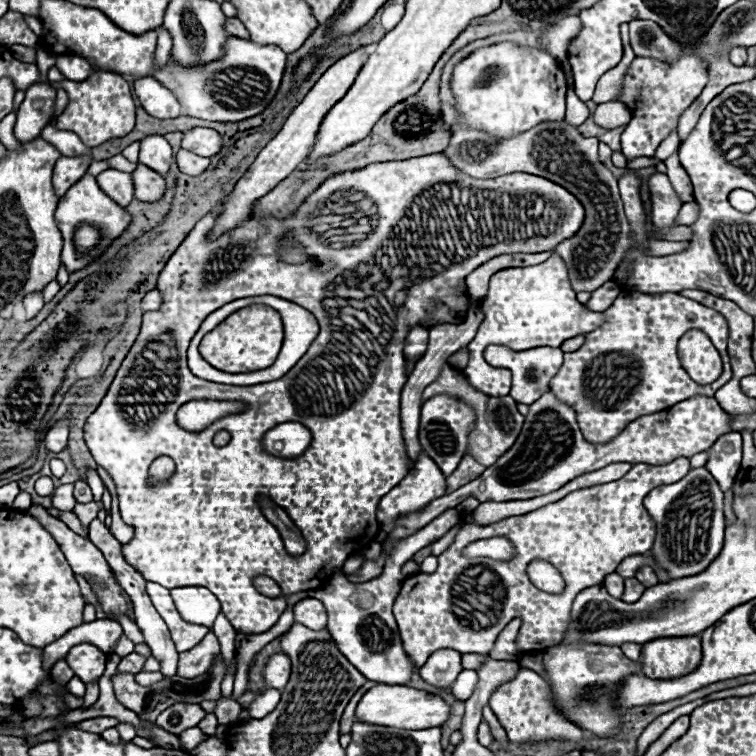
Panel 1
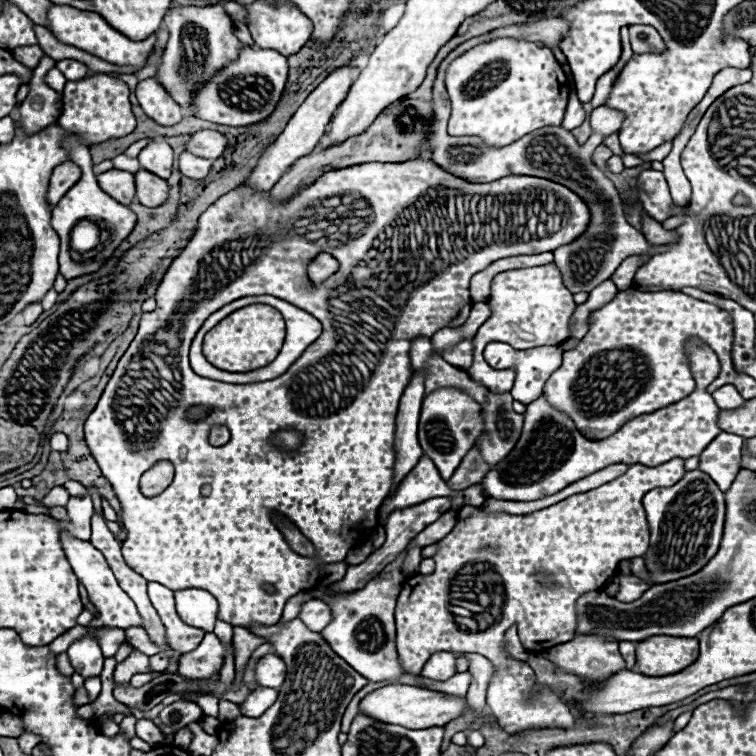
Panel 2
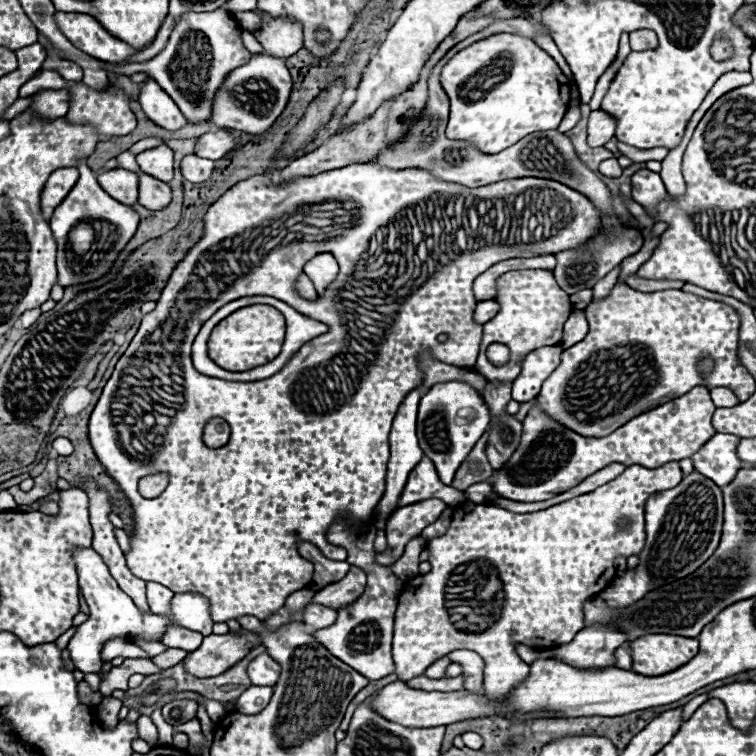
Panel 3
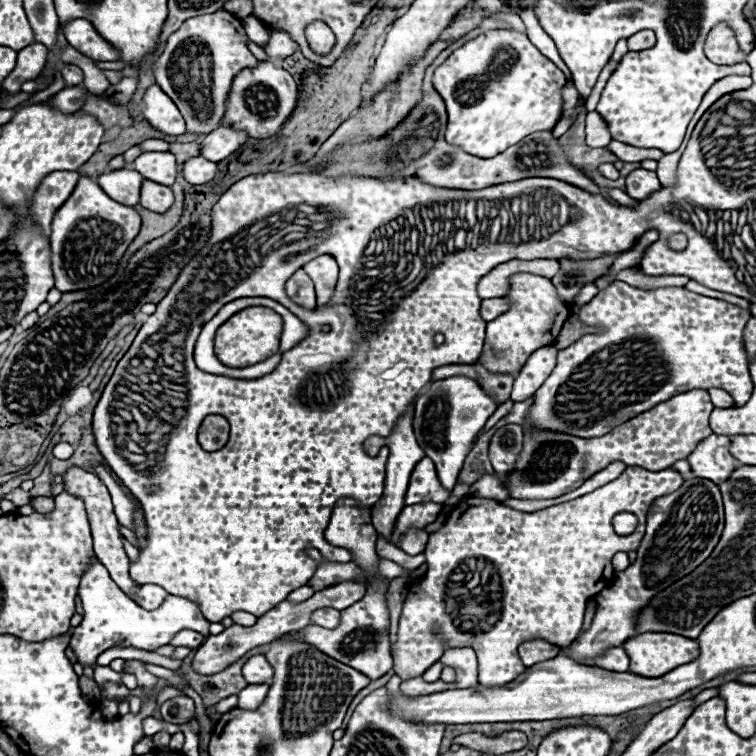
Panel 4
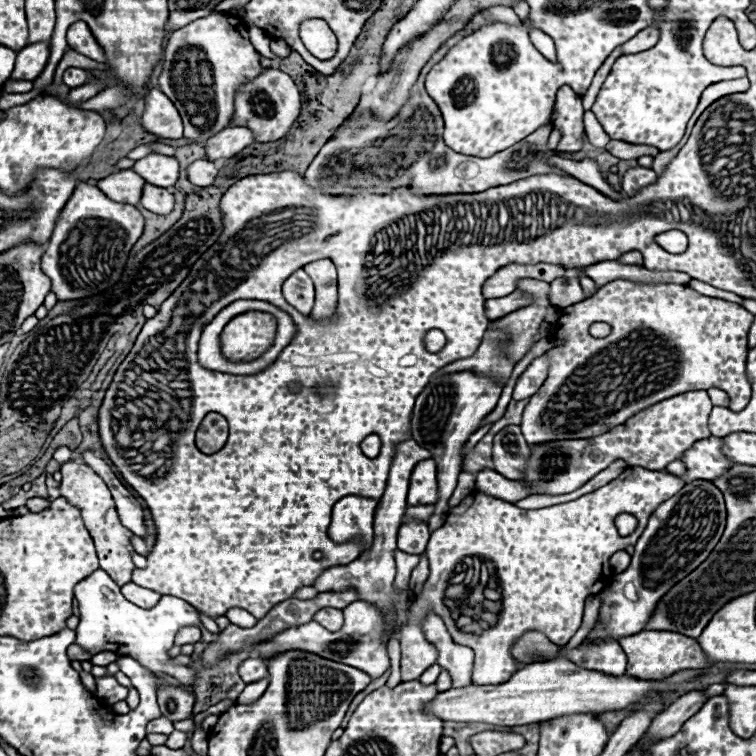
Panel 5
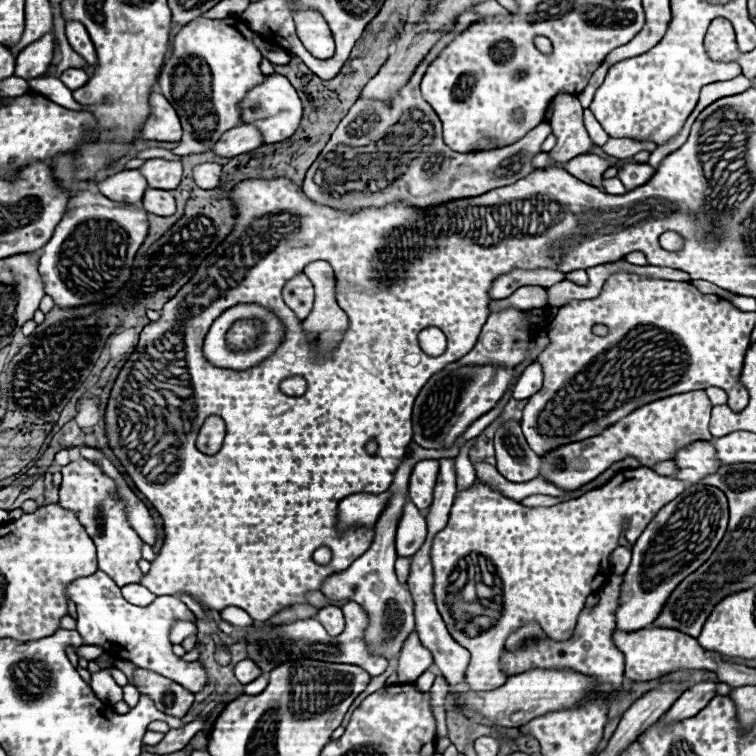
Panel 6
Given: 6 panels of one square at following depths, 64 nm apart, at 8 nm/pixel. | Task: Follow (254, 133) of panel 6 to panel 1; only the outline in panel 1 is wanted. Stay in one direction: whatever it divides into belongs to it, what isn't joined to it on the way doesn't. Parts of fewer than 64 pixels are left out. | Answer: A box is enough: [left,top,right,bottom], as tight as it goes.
[182,126,222,158]

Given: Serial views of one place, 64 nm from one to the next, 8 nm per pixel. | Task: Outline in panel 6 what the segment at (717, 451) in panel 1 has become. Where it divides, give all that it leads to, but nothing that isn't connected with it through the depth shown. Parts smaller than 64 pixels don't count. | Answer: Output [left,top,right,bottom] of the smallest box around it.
[674,442,724,482]

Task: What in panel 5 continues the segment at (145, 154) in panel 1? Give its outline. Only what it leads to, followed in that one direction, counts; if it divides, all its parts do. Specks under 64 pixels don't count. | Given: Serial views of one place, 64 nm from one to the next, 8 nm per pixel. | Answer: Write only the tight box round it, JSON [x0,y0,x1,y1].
[134,154,178,188]

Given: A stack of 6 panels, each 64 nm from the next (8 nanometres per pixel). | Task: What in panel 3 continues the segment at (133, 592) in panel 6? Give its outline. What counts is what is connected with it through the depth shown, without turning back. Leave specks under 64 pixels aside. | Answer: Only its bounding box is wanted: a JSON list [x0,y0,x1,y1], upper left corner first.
[146,582,174,614]

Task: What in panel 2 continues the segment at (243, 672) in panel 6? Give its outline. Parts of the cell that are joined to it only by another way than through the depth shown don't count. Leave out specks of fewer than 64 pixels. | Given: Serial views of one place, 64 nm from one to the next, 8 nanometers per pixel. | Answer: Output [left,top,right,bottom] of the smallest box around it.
[256,654,286,688]

